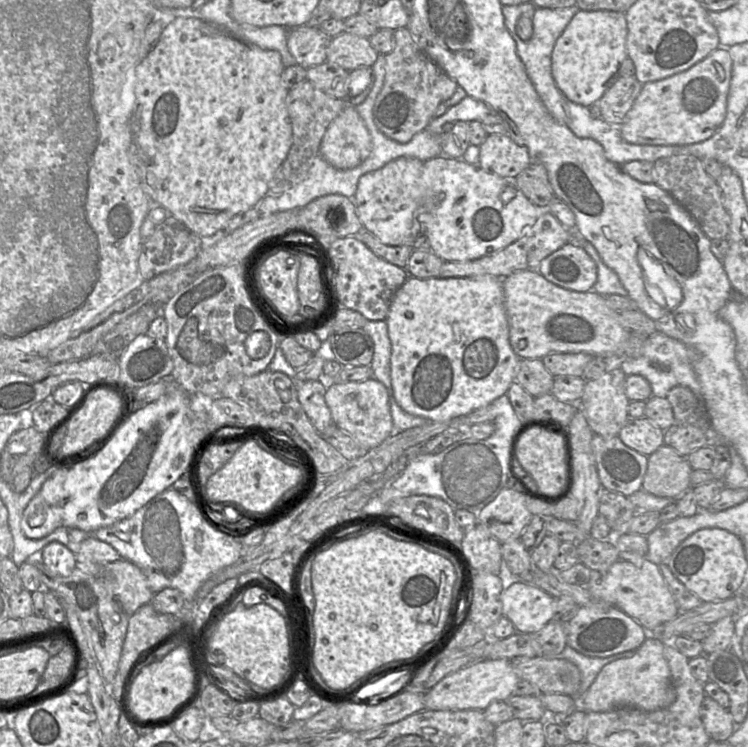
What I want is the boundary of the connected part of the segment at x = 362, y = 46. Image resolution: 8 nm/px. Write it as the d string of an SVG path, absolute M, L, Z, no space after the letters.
M343 32L331 38L327 61L351 71L360 67L372 67L379 53L371 46L368 38Z

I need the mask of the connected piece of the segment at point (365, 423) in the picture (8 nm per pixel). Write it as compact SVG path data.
M375 378L333 383L326 390L325 401L330 409L333 423L349 433L366 449L378 446L394 432L387 389Z

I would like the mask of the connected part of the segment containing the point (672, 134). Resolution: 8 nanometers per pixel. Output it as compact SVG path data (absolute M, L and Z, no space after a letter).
M719 46L688 70L643 84L619 126L621 137L637 145L690 145L709 139L726 117L731 77L728 47Z

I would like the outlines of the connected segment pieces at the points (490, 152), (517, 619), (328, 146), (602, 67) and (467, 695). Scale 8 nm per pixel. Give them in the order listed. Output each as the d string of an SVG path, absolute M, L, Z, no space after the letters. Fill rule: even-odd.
M490 133L479 147L479 166L506 179L514 179L532 163L528 149L509 135Z
M516 578L507 581L500 600L503 616L513 623L519 633L533 634L553 620L555 598L539 587Z
M347 106L327 127L320 144L320 156L335 168L357 167L370 154L370 133L356 111Z
M580 10L573 16L557 39L551 56L552 76L559 90L571 101L589 106L598 101L618 77L621 62L627 58L626 39L628 33L625 12Z
M490 659L459 669L449 674L424 695L425 710L481 710L492 702L504 701L514 695L520 681L510 660Z

